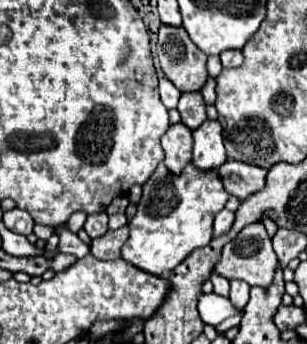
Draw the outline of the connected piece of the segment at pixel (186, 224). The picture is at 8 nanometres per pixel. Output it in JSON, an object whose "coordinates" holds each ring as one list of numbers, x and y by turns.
{"coordinates":[[164,163,142,185,142,199,134,219,128,223,130,237,122,247,122,259,156,275,170,275,170,271,184,261,194,249,204,247,212,239,214,215,224,209,230,193,224,189,218,169,200,171,188,163,182,173,174,175]]}

